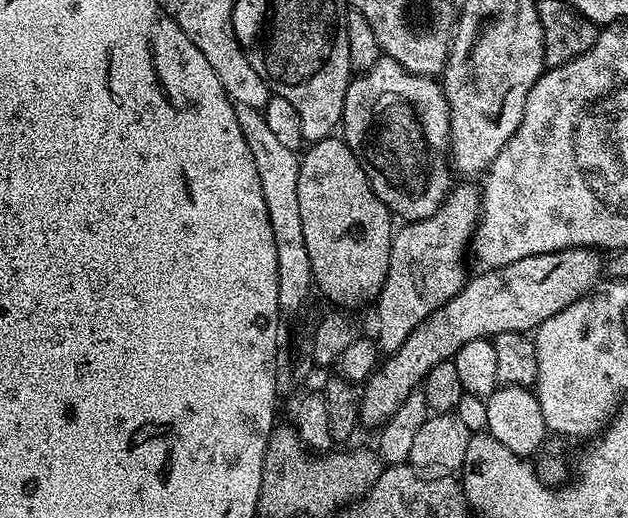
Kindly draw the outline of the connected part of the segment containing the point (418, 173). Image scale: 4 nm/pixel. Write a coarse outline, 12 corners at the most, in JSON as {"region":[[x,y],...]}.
{"region":[[383,55],[346,89],[340,133],[395,218],[451,192],[435,78]]}

